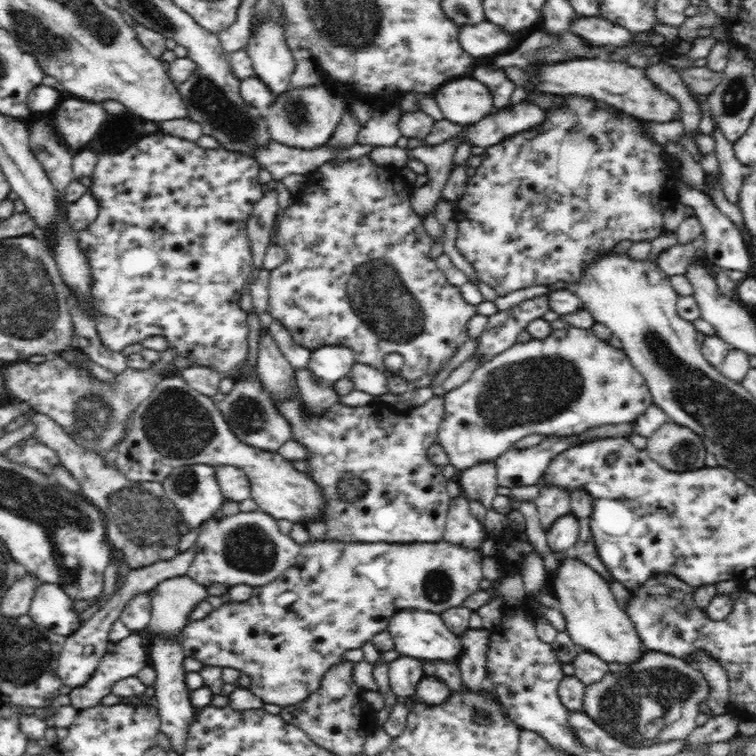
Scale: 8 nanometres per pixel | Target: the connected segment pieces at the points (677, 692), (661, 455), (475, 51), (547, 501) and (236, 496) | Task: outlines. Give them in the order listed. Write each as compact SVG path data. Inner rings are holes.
M646 650L644 658L640 658L640 664L634 666L633 670L609 671L600 682L586 685L582 712L620 741L634 747L650 746L662 741L686 740L697 727L695 720L700 713L699 704L706 703L708 693L709 684L702 671L675 656Z
M668 422L648 438L650 458L672 472L692 472L705 466L706 448L692 430Z
M488 21L480 22L476 26L464 26L459 33L460 46L476 58L492 56L500 50L510 48L512 44L518 43L516 36L521 35L506 32L504 28Z
M538 483L540 496L534 500L540 522L548 530L556 519L571 513L570 494L566 488L554 487L552 484Z
M236 465L216 467L216 481L225 500L241 503L251 498L251 484L243 468Z

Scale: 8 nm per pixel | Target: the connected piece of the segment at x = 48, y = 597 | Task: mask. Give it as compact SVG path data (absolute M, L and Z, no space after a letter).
M48 583L39 584L34 592L29 612L34 622L53 629L56 633L68 638L77 628L80 628L78 611L74 611L74 600L60 588L60 585Z

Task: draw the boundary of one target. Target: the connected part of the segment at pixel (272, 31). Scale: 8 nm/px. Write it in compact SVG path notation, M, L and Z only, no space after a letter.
M263 25L259 32L248 40L245 48L251 61L255 76L276 96L292 88L291 76L296 61L292 50L285 44L284 31L280 25Z

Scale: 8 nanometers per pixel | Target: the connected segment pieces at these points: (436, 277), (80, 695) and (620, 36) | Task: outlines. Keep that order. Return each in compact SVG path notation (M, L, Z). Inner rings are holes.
M369 155L347 161L346 163L334 164L328 162L309 175L306 185L294 197L291 207L288 207L276 226L276 244L283 248L284 262L270 271L268 283L269 303L267 311L289 331L292 338L307 349L316 349L322 345L344 345L354 351L355 363L373 366L386 377L398 376L410 382L434 374L446 366L446 362L468 338L466 326L476 316L476 304L470 304L462 297L460 287L451 284L448 276L444 275L444 268L440 268L440 260L432 256L432 237L424 228L420 216L414 212L412 207L412 192L415 190L412 183L405 179L404 173L394 166L378 166ZM390 352L397 352L404 358L404 365L396 374L389 372L383 365L384 356ZM426 356L442 356L440 360L428 362Z
M130 633L128 638L120 640L120 643L114 650L108 651L100 661L96 672L89 678L89 681L85 685L73 688L69 693L71 705L78 709L87 709L100 704L100 700L104 696L108 696L111 693L111 688L123 678L131 676L137 676L144 666L150 664L148 659L147 648L143 634Z
M580 17L573 21L571 32L594 45L624 48L639 38L626 28L613 24L602 17Z

